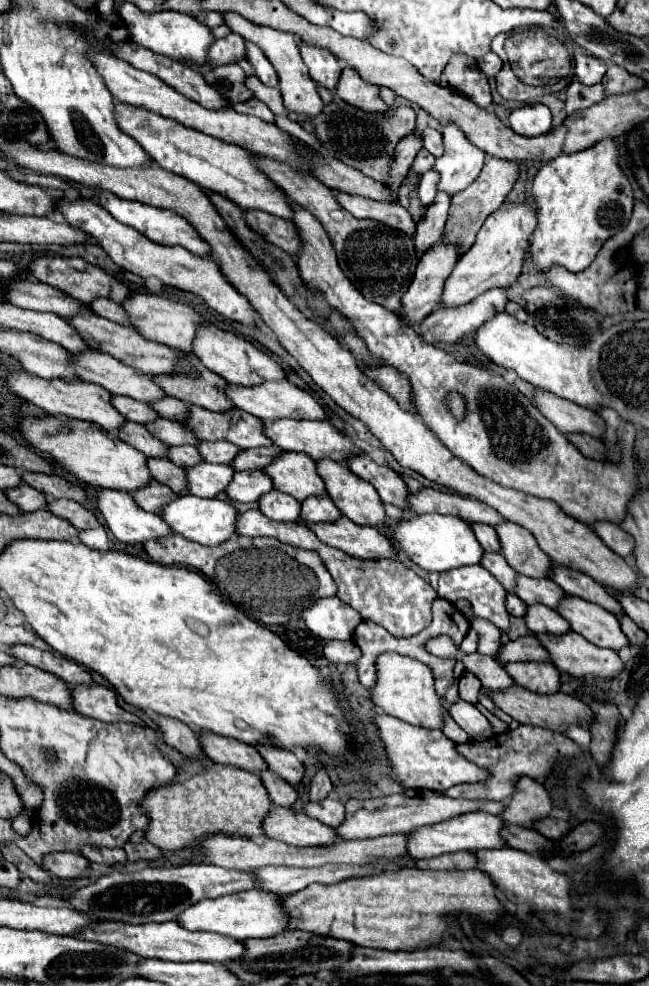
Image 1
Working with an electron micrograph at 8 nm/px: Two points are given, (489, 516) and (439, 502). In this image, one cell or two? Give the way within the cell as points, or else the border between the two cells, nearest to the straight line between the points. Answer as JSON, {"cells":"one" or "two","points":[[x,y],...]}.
{"cells":"one","points":[[476,513]]}

